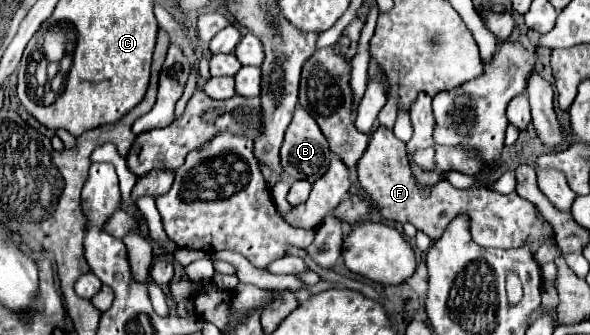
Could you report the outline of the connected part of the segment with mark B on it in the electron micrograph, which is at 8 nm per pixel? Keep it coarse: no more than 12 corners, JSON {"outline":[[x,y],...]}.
{"outline":[[302,108],[286,130],[280,158],[296,180],[328,170],[328,142]]}

